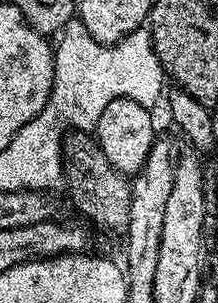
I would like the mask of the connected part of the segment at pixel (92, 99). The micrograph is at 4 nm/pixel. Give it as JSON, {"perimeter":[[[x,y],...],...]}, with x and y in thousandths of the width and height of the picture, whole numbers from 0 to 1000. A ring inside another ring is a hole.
{"perimeter":[[[665,86],[610,92],[583,112],[596,119],[532,155],[459,155],[427,112],[353,99],[307,99],[280,119],[289,129],[271,135],[266,155],[257,142],[243,158],[248,241],[261,271],[303,271],[321,297],[353,310],[394,366],[468,380],[477,360],[495,360],[495,347],[537,327],[601,327],[665,353],[720,356],[725,323],[743,327],[752,314],[752,218],[706,168],[693,106]]]}

